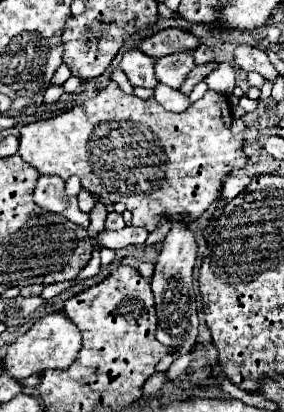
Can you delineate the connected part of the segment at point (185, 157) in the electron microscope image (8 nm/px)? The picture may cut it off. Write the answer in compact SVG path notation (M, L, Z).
M110 82L108 88L100 90L92 100L84 102L82 106L74 106L70 110L66 110L64 114L56 116L56 118L50 118L50 120L40 120L40 122L32 122L32 124L26 124L20 128L20 150L18 154L28 162L32 164L40 174L56 174L64 180L68 180L70 176L78 176L80 182L82 182L82 188L88 190L90 194L98 194L98 198L102 198L104 202L110 202L110 204L116 204L116 202L124 202L126 208L132 212L132 224L136 226L144 226L148 232L152 232L154 228L158 228L160 220L186 220L186 222L194 222L196 218L200 218L218 198L220 198L220 190L222 190L222 184L224 184L224 178L232 172L232 170L238 170L238 168L244 168L246 162L248 162L248 156L244 154L244 144L252 144L260 138L260 130L248 130L248 134L232 134L230 132L230 126L232 126L232 110L230 104L228 104L228 98L214 92L214 90L208 90L204 94L204 98L200 98L198 102L194 102L184 114L172 114L168 110L164 110L154 98L150 100L142 100L134 94L124 94L116 82Z

